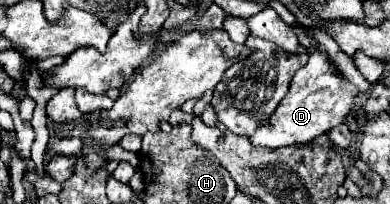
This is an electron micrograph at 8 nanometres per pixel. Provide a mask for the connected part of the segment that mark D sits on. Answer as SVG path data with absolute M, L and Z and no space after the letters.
M316 49L310 53L310 59L304 69L296 71L288 95L280 101L274 117L270 117L270 127L258 129L250 141L258 147L286 147L296 143L308 143L314 137L328 133L332 127L344 123L344 117L350 113L354 97L358 95L358 87L350 83L334 65L324 49Z

